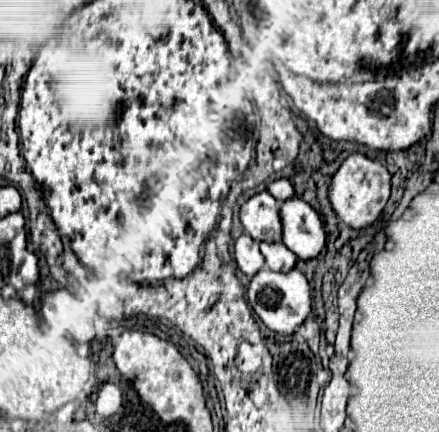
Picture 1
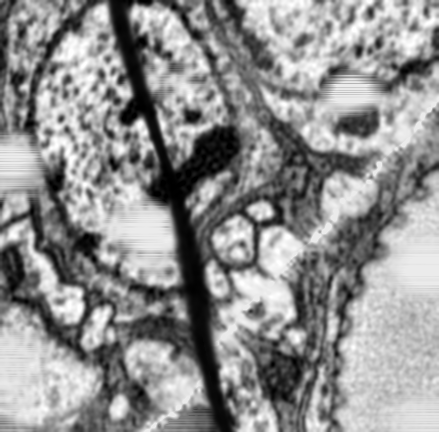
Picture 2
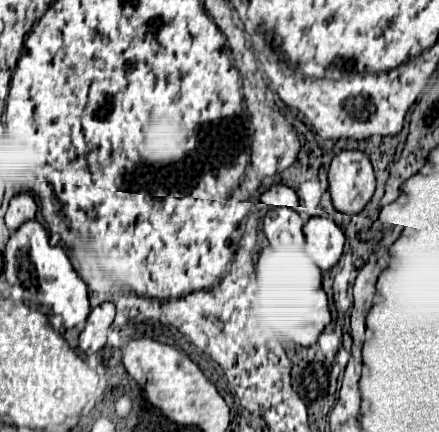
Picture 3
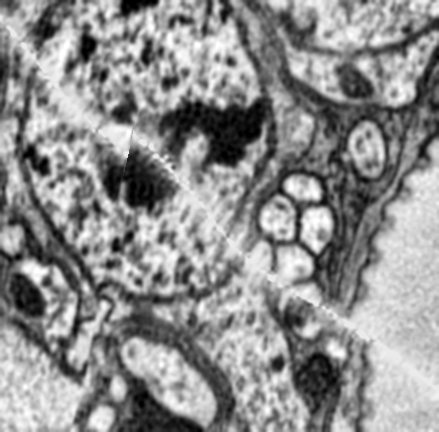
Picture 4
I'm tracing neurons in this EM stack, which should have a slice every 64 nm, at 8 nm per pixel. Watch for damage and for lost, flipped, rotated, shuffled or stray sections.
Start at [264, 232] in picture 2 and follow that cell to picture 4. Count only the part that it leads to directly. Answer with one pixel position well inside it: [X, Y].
[316, 222]

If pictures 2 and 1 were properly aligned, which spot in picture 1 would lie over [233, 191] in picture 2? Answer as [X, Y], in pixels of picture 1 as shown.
[260, 174]

